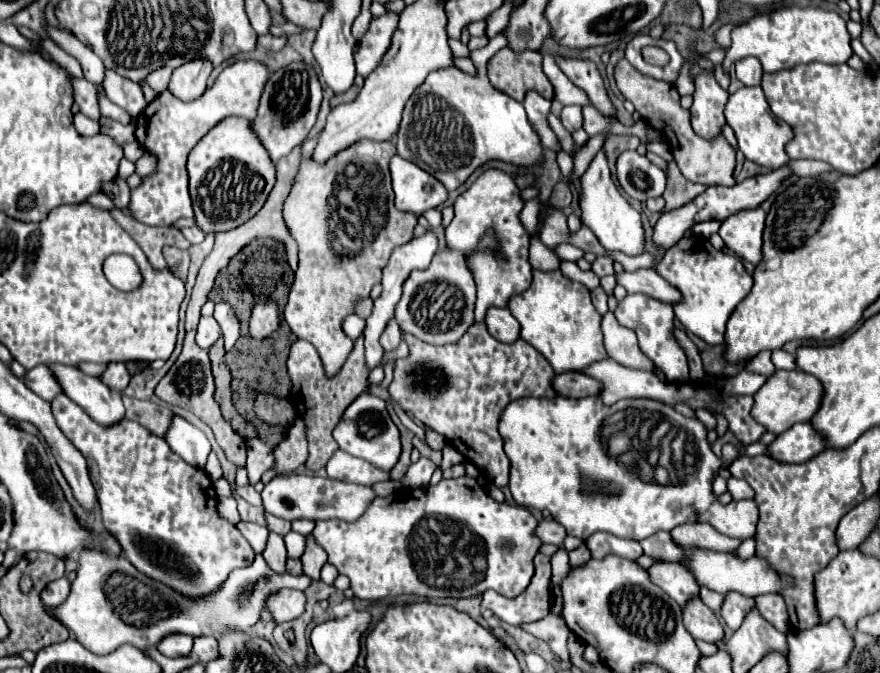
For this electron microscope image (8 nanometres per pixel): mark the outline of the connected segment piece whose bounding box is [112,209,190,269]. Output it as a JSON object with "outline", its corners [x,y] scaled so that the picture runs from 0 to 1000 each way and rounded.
{"outline":[[[127,311],[130,325],[150,349],[150,355],[164,370],[166,382],[177,400],[186,400],[189,388],[184,379],[186,364],[200,364],[205,370],[214,370],[216,358],[200,340],[200,337],[170,337],[155,325],[150,325],[145,316],[136,311]]]}

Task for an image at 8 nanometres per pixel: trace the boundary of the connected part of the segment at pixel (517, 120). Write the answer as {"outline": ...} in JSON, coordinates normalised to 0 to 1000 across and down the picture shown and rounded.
{"outline":[[[568,49],[552,70],[534,79],[543,103],[541,114],[518,100],[489,108],[459,159],[452,195],[452,230],[493,260],[509,284],[520,281],[555,239],[575,239],[589,248],[605,248],[618,239],[614,204],[600,180],[595,156],[561,132],[555,120],[555,88],[575,67],[577,58]]]}

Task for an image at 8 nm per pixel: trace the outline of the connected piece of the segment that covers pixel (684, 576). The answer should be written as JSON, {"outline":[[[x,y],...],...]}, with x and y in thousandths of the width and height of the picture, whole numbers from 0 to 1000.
{"outline":[[[743,837],[734,848],[741,866],[745,866],[752,878],[757,878],[775,902],[786,884],[793,881],[791,860],[786,860],[786,851],[770,837]]]}

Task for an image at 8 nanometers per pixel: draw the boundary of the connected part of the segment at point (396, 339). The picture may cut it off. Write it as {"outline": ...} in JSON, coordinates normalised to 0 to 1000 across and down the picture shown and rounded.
{"outline":[[[443,474],[441,486],[436,489],[436,495],[432,501],[432,510],[434,510],[436,522],[445,522],[445,519],[450,519],[455,513],[455,507],[457,507],[457,492],[455,492],[452,480],[448,474]]]}

